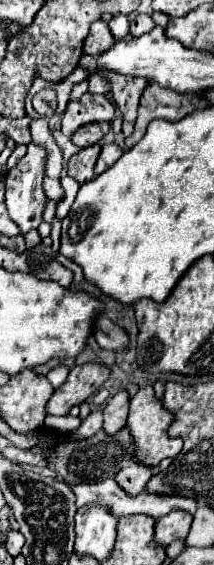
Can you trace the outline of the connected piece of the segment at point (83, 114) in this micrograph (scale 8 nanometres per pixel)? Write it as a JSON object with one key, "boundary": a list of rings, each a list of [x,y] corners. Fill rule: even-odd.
{"boundary":[[[82,94],[78,100],[70,100],[64,116],[62,116],[62,132],[66,136],[72,136],[80,126],[96,122],[96,120],[106,120],[110,122],[116,114],[114,100],[110,96],[102,94]]]}

